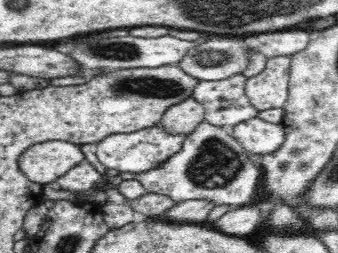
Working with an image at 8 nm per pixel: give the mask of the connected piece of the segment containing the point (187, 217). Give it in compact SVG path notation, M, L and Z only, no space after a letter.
M187 200L176 203L171 209L161 213L159 216L153 216L147 220L154 222L177 222L179 224L200 224L206 221L209 211L213 209L213 202L207 200Z

